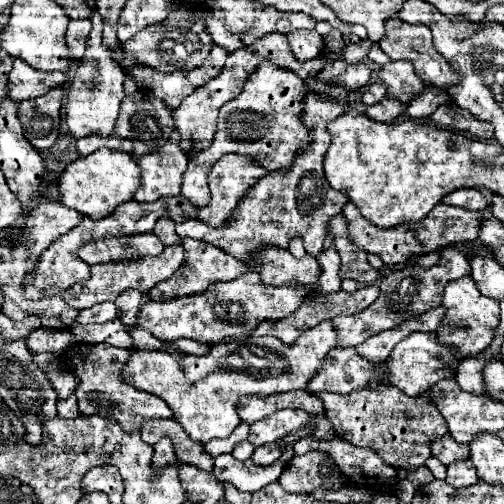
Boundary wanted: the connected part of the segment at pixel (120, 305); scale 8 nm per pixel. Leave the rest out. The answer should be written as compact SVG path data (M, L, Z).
M128 289L122 293L115 301L118 310L118 318L126 328L136 324L138 310L142 304L142 294L136 289Z

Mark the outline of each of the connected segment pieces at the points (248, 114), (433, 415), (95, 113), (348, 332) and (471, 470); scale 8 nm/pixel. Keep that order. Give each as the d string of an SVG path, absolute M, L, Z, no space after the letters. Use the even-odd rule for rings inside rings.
M268 62L260 64L260 68L248 78L244 92L220 110L218 130L212 146L190 160L188 172L184 174L182 182L182 196L192 206L204 208L210 202L210 188L206 182L208 172L212 164L216 164L216 160L230 152L252 156L268 172L290 170L296 154L310 144L308 128L300 118L306 96L308 88L298 76L292 76L282 68L272 68L272 64Z
M394 386L380 388L362 388L350 394L334 394L334 392L316 392L324 402L324 412L332 422L336 434L348 440L354 446L374 448L382 460L386 460L394 468L416 470L424 466L424 462L432 456L430 444L432 440L444 436L448 432L444 418L436 412L436 406L422 396L410 398ZM410 414L422 414L420 418L412 418Z
M94 10L90 14L90 22L92 22L92 32L88 34L86 40L86 54L76 68L66 98L66 124L74 138L84 138L90 134L110 136L114 132L114 124L120 112L120 102L124 98L122 82L126 74L102 44L102 24L104 24L102 16Z
M444 248L440 250L440 260L438 264L430 268L420 268L420 266L406 266L402 272L392 272L380 282L380 296L376 298L374 304L370 304L364 312L356 316L336 316L336 326L338 326L338 336L342 346L358 346L362 340L368 340L370 336L390 330L404 320L416 318L428 308L436 308L442 302L444 286L452 280L458 280L462 276L470 274L470 256L464 250L458 248Z
M460 460L448 466L448 476L446 482L454 488L462 488L462 486L472 486L476 484L480 478L476 476L476 468L470 460Z

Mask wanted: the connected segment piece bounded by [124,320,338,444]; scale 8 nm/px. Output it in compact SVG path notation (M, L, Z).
M332 320L320 322L316 328L302 332L294 346L282 344L274 336L252 336L248 340L218 344L208 356L172 358L168 352L132 350L132 360L124 368L124 380L134 388L152 392L166 400L174 420L186 430L192 440L202 444L214 438L226 438L240 422L236 400L244 394L270 396L288 390L306 390L308 382L320 372L324 358L338 346Z

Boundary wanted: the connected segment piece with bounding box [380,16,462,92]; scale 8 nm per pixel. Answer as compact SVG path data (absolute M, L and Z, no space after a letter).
M394 16L392 20L388 20L386 24L386 34L384 40L380 40L380 48L392 58L392 60L408 60L414 64L416 74L432 88L446 92L450 86L460 84L460 74L452 70L452 66L436 52L434 44L432 44L432 32L428 26L414 26L414 24L404 24L398 16Z

